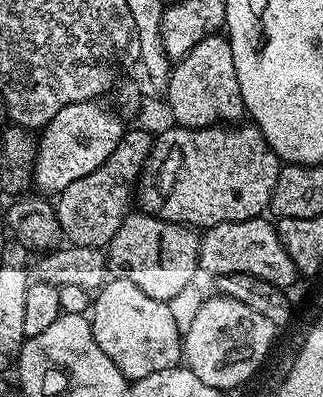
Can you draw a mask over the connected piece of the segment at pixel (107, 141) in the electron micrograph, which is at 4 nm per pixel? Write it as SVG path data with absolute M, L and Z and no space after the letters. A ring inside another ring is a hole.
M97 99L71 103L67 107L63 107L63 111L59 111L59 115L55 115L55 119L51 119L43 126L37 146L37 162L33 172L33 185L38 194L62 193L64 189L71 187L71 183L75 183L75 179L83 179L83 175L91 175L91 171L95 171L95 167L99 167L99 163L103 163L107 159L107 155L111 155L111 151L115 151L119 139L125 134L127 125L126 122L121 122L121 117L115 110L108 109L107 106L100 105L101 103Z

